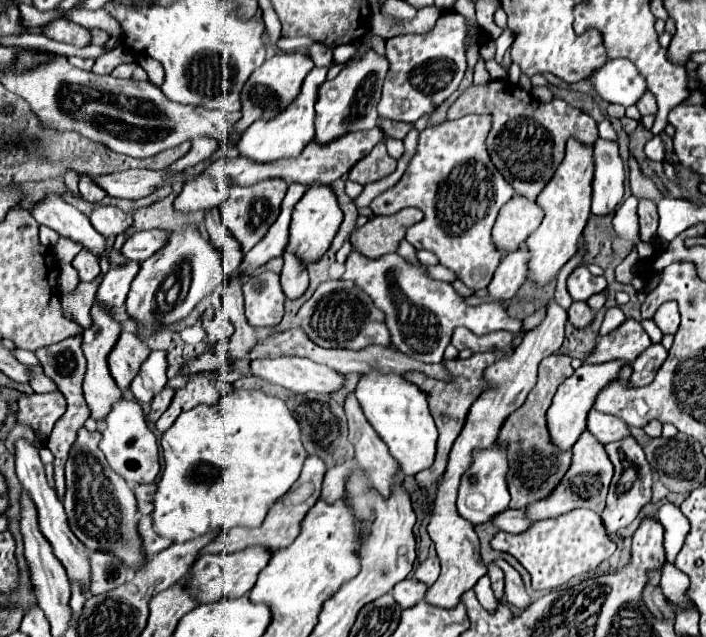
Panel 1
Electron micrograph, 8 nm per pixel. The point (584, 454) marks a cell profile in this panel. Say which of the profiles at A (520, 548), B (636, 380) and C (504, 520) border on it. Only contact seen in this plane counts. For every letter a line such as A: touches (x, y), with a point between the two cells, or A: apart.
A: touches (567, 512)
B: apart
C: touches (528, 515)

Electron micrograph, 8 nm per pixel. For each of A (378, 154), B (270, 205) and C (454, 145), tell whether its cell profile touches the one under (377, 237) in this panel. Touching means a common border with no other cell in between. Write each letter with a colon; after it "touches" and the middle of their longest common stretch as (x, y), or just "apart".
A: apart
B: apart
C: touches (400, 210)

